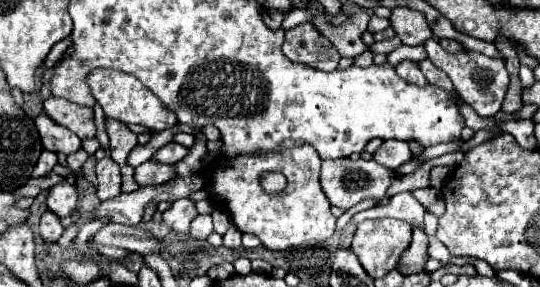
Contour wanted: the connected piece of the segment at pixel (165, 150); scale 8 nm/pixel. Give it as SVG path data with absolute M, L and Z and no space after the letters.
M169 142L169 144L165 144L163 148L159 148L159 150L153 154L151 160L161 162L161 164L175 164L175 162L179 162L187 152L189 152L189 150L187 150L185 146L177 144L177 142Z

